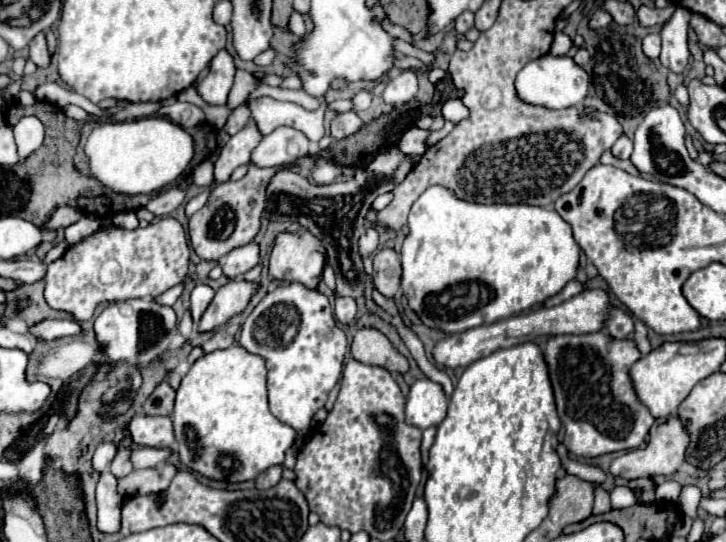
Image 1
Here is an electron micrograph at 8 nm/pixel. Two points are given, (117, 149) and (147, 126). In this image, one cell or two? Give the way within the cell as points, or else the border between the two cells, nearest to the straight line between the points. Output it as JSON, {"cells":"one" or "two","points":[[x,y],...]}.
{"cells":"one","points":[[132,134]]}

